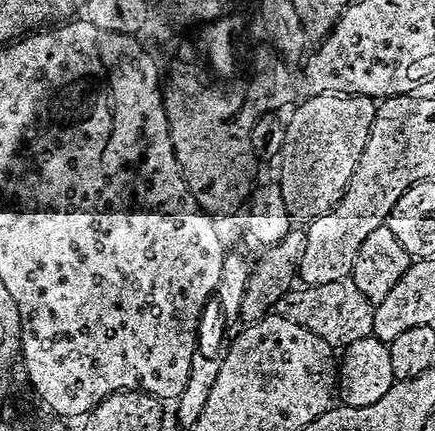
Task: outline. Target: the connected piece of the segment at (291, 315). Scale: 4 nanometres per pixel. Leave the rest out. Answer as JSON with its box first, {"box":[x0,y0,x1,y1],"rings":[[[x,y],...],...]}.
{"box":[274,278,374,349],"rings":[[[351,278],[326,283],[323,286],[311,285],[304,288],[293,301],[289,297],[279,299],[274,305],[276,314],[309,329],[321,337],[332,349],[345,349],[356,341],[371,335],[374,304],[365,297]]]}

